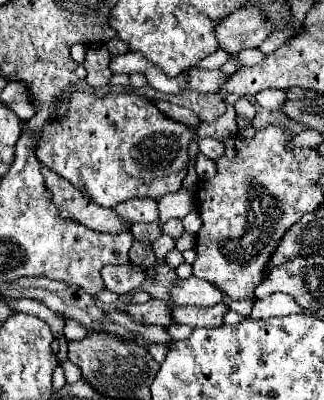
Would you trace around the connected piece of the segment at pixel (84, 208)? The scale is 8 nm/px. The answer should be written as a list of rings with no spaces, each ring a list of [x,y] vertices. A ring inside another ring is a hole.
[[[41,166],[41,170],[47,192],[51,194],[51,200],[55,200],[55,206],[59,210],[59,218],[79,222],[97,232],[119,234],[127,228],[127,220],[119,218],[111,208],[101,208],[93,200],[85,198],[75,186],[59,178],[53,170],[47,170],[45,166]]]

